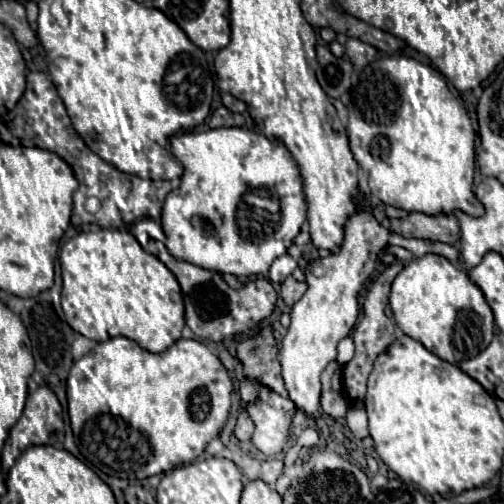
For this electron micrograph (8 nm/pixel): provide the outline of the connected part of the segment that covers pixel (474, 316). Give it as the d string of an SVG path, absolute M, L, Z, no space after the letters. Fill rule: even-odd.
M423 255L409 261L391 285L389 305L397 327L421 341L437 357L457 365L463 359L471 359L487 347L493 339L493 311L485 303L483 291L469 279L469 275L457 269L449 259L441 255ZM471 313L471 321L469 321ZM485 317L487 317L487 337L485 337Z

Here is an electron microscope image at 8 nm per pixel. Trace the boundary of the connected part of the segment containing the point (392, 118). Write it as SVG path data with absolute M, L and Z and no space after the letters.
M385 55L379 59L385 61L373 61L359 73L357 85L351 87L347 101L349 147L355 161L367 175L371 193L385 205L405 209L409 213L417 211L425 215L447 215L455 209L461 209L469 215L481 217L485 207L473 193L475 131L465 107L455 99L443 75L433 67L405 55Z

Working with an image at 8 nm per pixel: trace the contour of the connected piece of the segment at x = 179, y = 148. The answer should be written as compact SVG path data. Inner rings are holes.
M221 127L221 129L209 129L209 131L187 131L187 133L177 133L171 137L171 153L175 155L181 163L183 163L183 177L181 177L181 185L171 191L167 195L163 203L161 210L161 225L163 232L167 235L167 249L173 257L177 259L183 259L183 261L189 261L197 267L203 267L203 269L211 269L211 271L219 271L219 273L231 273L235 277L251 277L251 275L265 275L271 267L271 263L281 257L283 253L287 253L287 245L291 247L293 243L293 237L299 233L305 217L307 217L307 201L305 201L305 193L303 193L303 177L301 177L301 171L297 167L297 161L293 159L293 155L287 151L287 147L277 141L277 139L267 139L265 135L259 135L255 131L249 131L249 129L241 129L241 127ZM247 195L265 195L265 197L277 197L281 205L281 211L279 211L279 219L273 219L271 213L263 211L263 209L255 209L251 205L247 205Z

